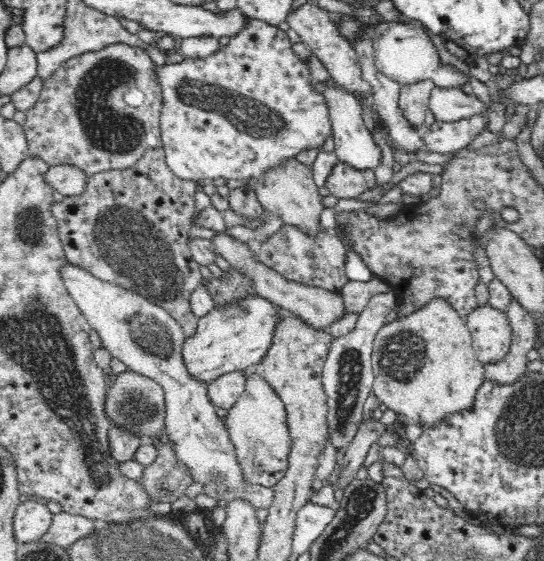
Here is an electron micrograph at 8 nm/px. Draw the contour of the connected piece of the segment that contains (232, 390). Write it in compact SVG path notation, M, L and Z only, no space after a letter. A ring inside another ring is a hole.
M233 371L208 384L207 395L214 406L231 409L247 385L249 371Z

